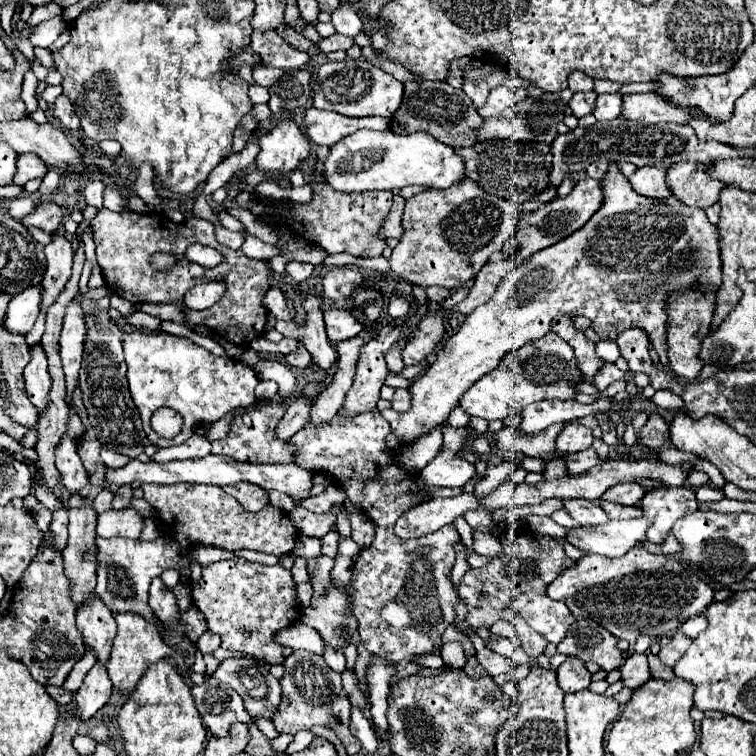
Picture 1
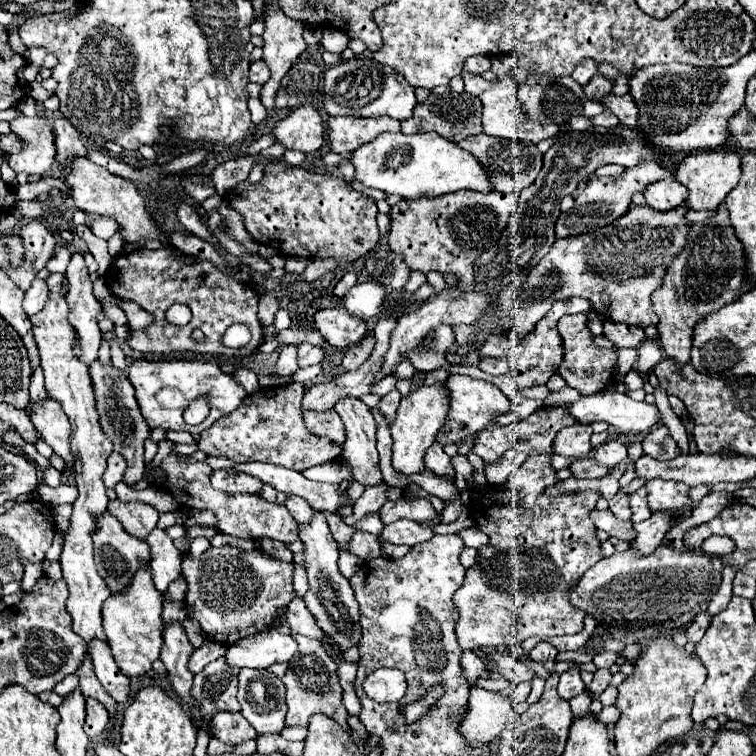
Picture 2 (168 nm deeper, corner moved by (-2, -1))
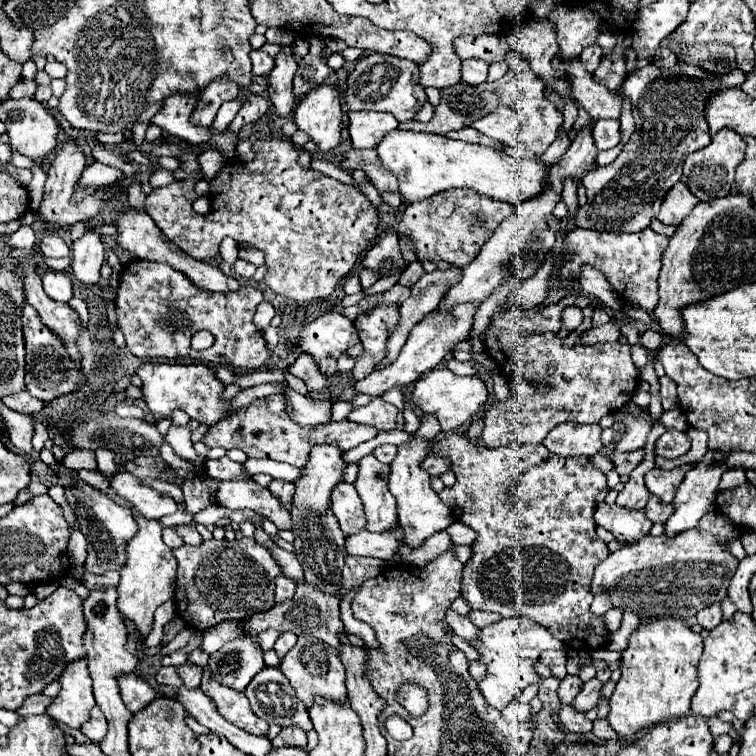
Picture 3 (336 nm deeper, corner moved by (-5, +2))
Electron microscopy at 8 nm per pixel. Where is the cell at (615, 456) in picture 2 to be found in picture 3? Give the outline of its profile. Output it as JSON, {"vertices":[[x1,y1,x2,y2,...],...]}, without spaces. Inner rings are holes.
{"vertices":[[619,414,615,416,615,420,623,422,627,426,625,430,625,438,621,438,617,442,617,450,619,452,631,452,631,450,639,450,645,446,647,442,647,434,651,430,651,422,647,418,641,416,633,416,633,414]]}

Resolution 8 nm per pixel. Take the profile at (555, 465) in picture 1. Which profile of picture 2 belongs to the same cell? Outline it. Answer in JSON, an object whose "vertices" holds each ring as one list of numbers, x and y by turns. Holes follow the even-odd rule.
{"vertices":[[586,457,586,459,574,461,568,469,572,471,572,475,574,475,576,479,594,479,594,477,604,477,612,467,600,465,600,463,596,463,592,457]]}

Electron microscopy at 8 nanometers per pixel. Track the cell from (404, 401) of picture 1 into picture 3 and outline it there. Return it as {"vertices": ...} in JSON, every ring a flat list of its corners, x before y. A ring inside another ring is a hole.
{"vertices":[[381,398,371,400,369,404,353,410,347,420,351,422,359,422,359,424,369,424,369,426,377,426,379,432,387,432,395,428,395,418,397,418,397,408,387,404]]}

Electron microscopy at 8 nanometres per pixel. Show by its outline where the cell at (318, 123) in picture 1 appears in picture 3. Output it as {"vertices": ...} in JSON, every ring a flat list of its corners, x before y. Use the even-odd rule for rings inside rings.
{"vertices":[[349,112,349,134,353,148,375,148,383,136,399,126,389,112]]}

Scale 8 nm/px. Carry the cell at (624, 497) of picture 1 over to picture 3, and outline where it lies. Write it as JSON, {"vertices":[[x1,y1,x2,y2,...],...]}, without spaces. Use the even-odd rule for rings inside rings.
{"vertices":[[651,496,649,504,645,506,645,514,651,518,651,522,667,522,667,518,673,514,673,504,661,502,661,498]]}

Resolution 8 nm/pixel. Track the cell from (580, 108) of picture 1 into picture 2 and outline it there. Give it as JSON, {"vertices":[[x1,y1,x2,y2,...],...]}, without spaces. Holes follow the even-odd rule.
{"vertices":[[596,73,588,85,584,85,584,93,588,99,592,101,600,101,602,97,606,97,612,91,612,81,608,81,606,77,602,77,600,73]]}

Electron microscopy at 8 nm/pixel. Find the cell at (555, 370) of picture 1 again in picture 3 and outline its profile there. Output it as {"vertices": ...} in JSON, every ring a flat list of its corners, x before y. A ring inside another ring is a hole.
{"vertices":[[435,368,427,372,421,380,415,382,415,388,411,392,411,404,419,410,421,416,433,414,439,420,439,426,443,432,453,432,461,428,463,424,469,424,477,412,483,410,487,402,487,388,485,384,475,376,457,376,447,368]]}

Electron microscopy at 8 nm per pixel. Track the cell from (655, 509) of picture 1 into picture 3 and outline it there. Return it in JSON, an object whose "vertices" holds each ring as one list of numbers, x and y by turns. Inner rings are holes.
{"vertices":[[683,464,679,468,673,470,661,470,661,468,653,468,645,474,645,486,649,488,651,494,659,496,663,502,673,502,675,492,681,484,681,478,685,478,687,470,691,470,693,464]]}

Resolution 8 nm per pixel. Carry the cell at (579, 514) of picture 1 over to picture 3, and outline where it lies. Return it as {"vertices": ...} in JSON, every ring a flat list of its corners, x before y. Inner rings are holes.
{"vertices":[[599,504,595,508,595,522,597,526,609,530,617,540,621,542,637,542,645,534,649,534,653,522,645,516,643,510,631,510,631,508,621,508,617,504]]}

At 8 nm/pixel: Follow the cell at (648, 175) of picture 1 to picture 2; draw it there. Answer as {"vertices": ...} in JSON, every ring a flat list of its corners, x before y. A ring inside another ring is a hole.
{"vertices":[[670,175,666,179,648,183,644,191,644,199,648,207,658,209,658,211,668,211,668,209,682,205,686,201,686,193,688,189]]}

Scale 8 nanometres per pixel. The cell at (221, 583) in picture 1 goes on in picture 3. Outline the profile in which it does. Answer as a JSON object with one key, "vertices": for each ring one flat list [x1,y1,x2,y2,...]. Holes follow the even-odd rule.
{"vertices":[[255,538,241,540,209,540,201,546,181,546,173,550,179,570,175,602,179,616,187,626,195,630,209,630,225,620,245,620,253,612,265,612,273,608,275,600,275,576,281,568,265,546]]}

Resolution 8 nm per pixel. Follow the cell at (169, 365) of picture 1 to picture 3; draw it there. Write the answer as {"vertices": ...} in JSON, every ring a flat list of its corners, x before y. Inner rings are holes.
{"vertices":[[141,364,137,374,143,380,143,400,157,418,165,418,175,408,181,408,191,418,197,418,199,424,217,424,229,408,229,402,219,404,225,386,203,364]]}

